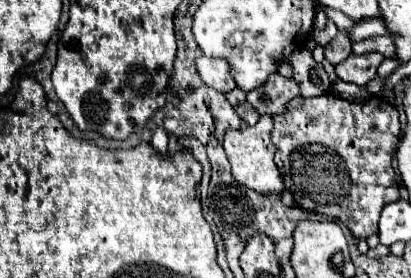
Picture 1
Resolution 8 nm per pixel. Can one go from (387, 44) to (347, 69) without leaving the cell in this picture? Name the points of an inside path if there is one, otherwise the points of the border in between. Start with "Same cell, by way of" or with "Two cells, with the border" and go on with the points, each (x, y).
Two cells, with the border (353, 53), (360, 55), (367, 54), (368, 52), (379, 52), (380, 54), (383, 54), (383, 57), (385, 57), (385, 59)

